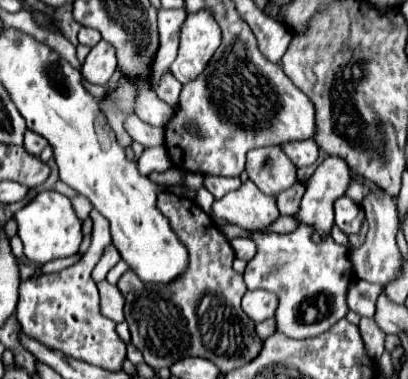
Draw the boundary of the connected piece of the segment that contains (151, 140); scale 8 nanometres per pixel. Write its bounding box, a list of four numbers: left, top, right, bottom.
[125,114,163,148]

